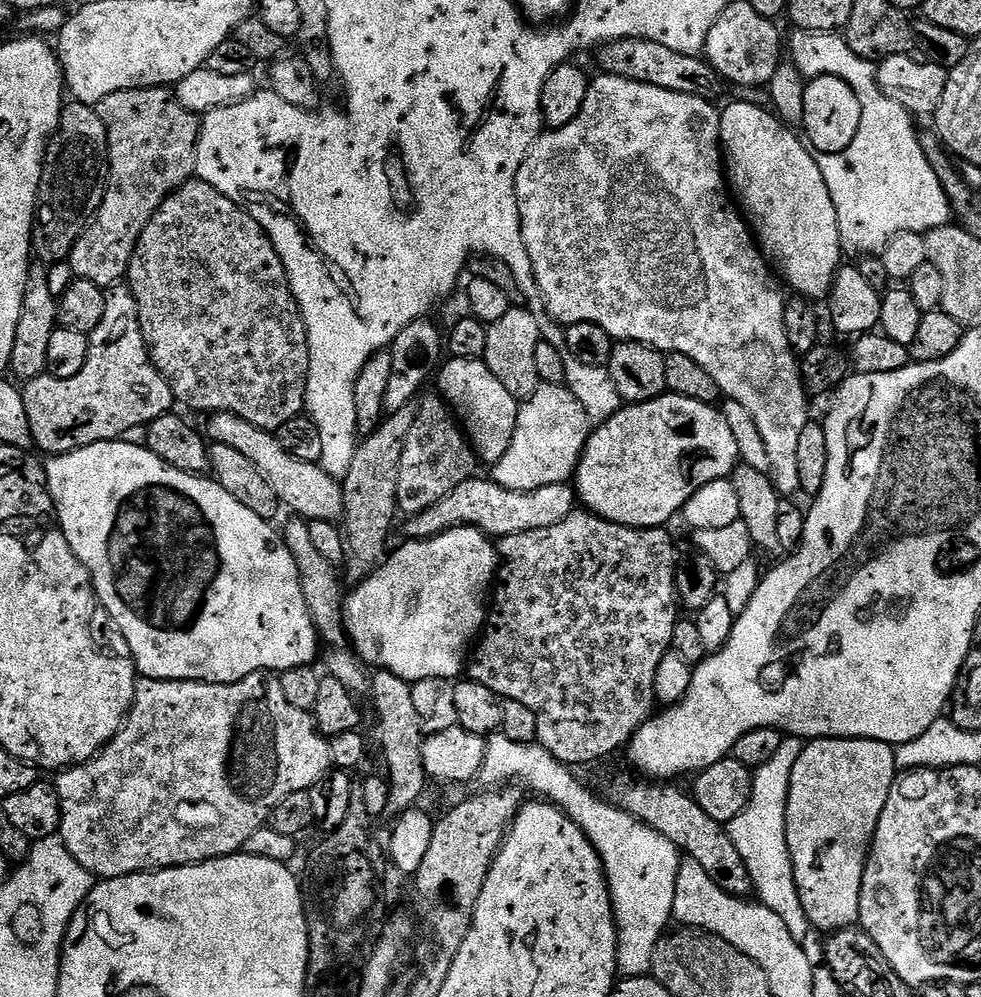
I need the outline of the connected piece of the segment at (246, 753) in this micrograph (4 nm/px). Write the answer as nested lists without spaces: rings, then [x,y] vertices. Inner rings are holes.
[[[265,671],[255,672],[233,684],[140,678],[136,681],[132,711],[116,737],[87,764],[74,764],[71,768],[63,769],[57,775],[60,777],[55,777],[56,793],[62,810],[58,835],[66,850],[70,850],[74,858],[78,858],[78,862],[88,873],[100,880],[122,878],[135,872],[159,872],[162,868],[204,864],[208,860],[217,860],[220,856],[237,855],[243,849],[246,838],[250,838],[254,830],[269,823],[272,811],[287,795],[294,794],[295,791],[308,791],[331,768],[327,739],[316,729],[316,721],[312,719],[311,712],[303,712],[298,710],[298,706],[290,706],[290,702],[286,702],[279,675]]]

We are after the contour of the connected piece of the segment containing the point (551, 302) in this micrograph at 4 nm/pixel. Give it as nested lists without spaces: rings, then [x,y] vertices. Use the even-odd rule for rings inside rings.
[[[603,74],[597,77],[597,80],[595,77],[589,83],[586,102],[582,110],[578,110],[578,118],[539,136],[526,154],[516,179],[522,238],[526,254],[530,254],[530,262],[534,266],[534,278],[544,296],[546,311],[561,326],[574,322],[594,322],[602,326],[602,330],[606,330],[613,341],[633,340],[639,344],[649,344],[665,354],[677,352],[686,354],[686,358],[694,358],[694,362],[698,362],[698,366],[702,366],[702,370],[706,370],[706,374],[718,382],[721,393],[727,399],[738,402],[738,406],[744,407],[750,413],[750,418],[754,418],[754,426],[758,426],[758,434],[762,434],[762,442],[766,444],[767,473],[772,477],[772,484],[781,497],[795,497],[800,492],[798,438],[810,422],[810,396],[804,387],[804,379],[800,377],[800,360],[787,344],[783,326],[786,296],[780,293],[781,281],[764,259],[747,219],[741,215],[733,197],[726,191],[726,165],[722,159],[720,112],[717,105],[710,100],[694,98],[694,94],[678,94],[674,90],[662,90],[658,86],[630,82],[626,78]]]

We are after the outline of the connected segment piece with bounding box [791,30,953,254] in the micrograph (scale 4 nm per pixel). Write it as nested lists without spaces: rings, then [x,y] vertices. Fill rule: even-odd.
[[[793,31],[792,60],[804,78],[813,76],[833,76],[842,78],[858,94],[858,102],[862,102],[862,122],[858,122],[858,134],[854,134],[854,142],[841,152],[826,152],[819,157],[822,178],[826,178],[826,190],[830,190],[830,198],[834,198],[834,210],[838,214],[838,230],[843,251],[864,252],[860,254],[880,254],[885,246],[899,232],[913,230],[931,230],[946,226],[953,219],[952,208],[948,205],[946,194],[938,182],[938,174],[930,166],[926,154],[920,145],[921,137],[916,136],[914,117],[898,102],[886,98],[886,94],[876,81],[877,65],[873,61],[862,58],[850,50],[843,35],[831,32],[813,32],[805,34]]]

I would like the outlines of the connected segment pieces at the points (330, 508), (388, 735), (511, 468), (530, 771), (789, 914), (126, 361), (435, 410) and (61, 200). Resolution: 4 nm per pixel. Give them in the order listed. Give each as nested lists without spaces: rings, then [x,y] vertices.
[[[214,412],[207,417],[208,432],[206,428],[206,436],[212,444],[225,444],[234,450],[239,450],[245,458],[250,458],[250,462],[254,462],[254,466],[258,466],[258,470],[262,473],[262,478],[266,478],[266,482],[270,482],[270,487],[274,489],[274,494],[278,494],[281,505],[285,509],[289,508],[292,514],[297,517],[309,520],[331,520],[339,521],[343,514],[343,490],[341,481],[335,476],[327,473],[327,470],[320,464],[311,464],[310,462],[302,462],[302,458],[294,458],[290,454],[286,454],[286,450],[282,450],[282,446],[277,442],[275,435],[271,432],[263,432],[258,426],[250,426],[250,422],[246,422],[242,418],[238,418],[229,412]]]
[[[373,671],[370,676],[370,697],[376,712],[380,715],[380,752],[384,755],[386,779],[390,786],[388,812],[399,814],[408,811],[417,803],[416,799],[430,784],[426,766],[422,766],[422,746],[424,731],[418,718],[418,709],[414,707],[412,684],[398,678],[392,672]]]
[[[540,384],[531,397],[520,404],[518,422],[514,430],[514,438],[510,438],[510,450],[502,454],[497,464],[491,465],[490,476],[498,486],[515,492],[538,490],[542,486],[569,483],[576,475],[580,464],[580,456],[590,435],[590,425],[586,418],[586,410],[582,410],[582,402],[574,398],[574,394],[564,384]]]
[[[493,734],[486,739],[486,756],[478,780],[484,786],[519,782],[529,793],[536,792],[532,794],[563,810],[588,835],[608,879],[616,919],[616,967],[625,977],[649,975],[656,943],[665,935],[672,916],[674,849],[661,832],[615,808],[607,799],[600,797],[599,800],[572,772],[575,771],[558,762],[539,742],[510,742],[510,738],[502,734]]]
[[[785,735],[782,746],[772,755],[766,766],[755,769],[752,778],[750,802],[746,802],[746,810],[738,814],[726,825],[730,834],[730,842],[742,854],[742,862],[746,862],[746,870],[750,870],[752,891],[755,899],[766,905],[790,930],[795,940],[807,941],[810,925],[806,918],[806,910],[802,910],[802,898],[798,894],[798,886],[792,869],[790,850],[786,842],[786,806],[790,794],[790,778],[794,774],[794,766],[802,754],[805,741],[799,736]]]
[[[121,282],[113,284],[104,294],[104,309],[102,310],[102,322],[98,322],[98,326],[88,337],[88,345],[90,346],[90,354],[86,358],[86,366],[82,366],[79,374],[74,374],[74,378],[54,378],[47,374],[34,377],[23,385],[22,391],[25,400],[27,417],[30,420],[30,434],[33,435],[33,442],[37,449],[48,452],[49,457],[60,456],[64,452],[78,452],[82,446],[90,446],[98,442],[106,442],[107,440],[119,440],[127,437],[127,432],[132,432],[135,428],[143,429],[150,422],[154,422],[154,418],[169,415],[173,411],[174,397],[170,386],[166,382],[166,378],[162,378],[159,370],[153,366],[152,359],[148,353],[146,342],[142,338],[142,330],[140,329],[140,319],[138,318],[138,302],[134,302],[134,294],[128,288],[127,283]]]
[[[433,394],[419,401],[417,407],[416,420],[403,446],[397,483],[397,507],[406,516],[425,512],[440,502],[454,487],[471,479],[478,465],[471,444],[443,397]]]
[[[65,103],[60,121],[48,150],[44,153],[44,169],[36,195],[39,207],[32,226],[32,250],[35,259],[45,266],[69,259],[76,239],[92,222],[102,206],[104,188],[108,184],[108,139],[106,126],[90,104]]]

